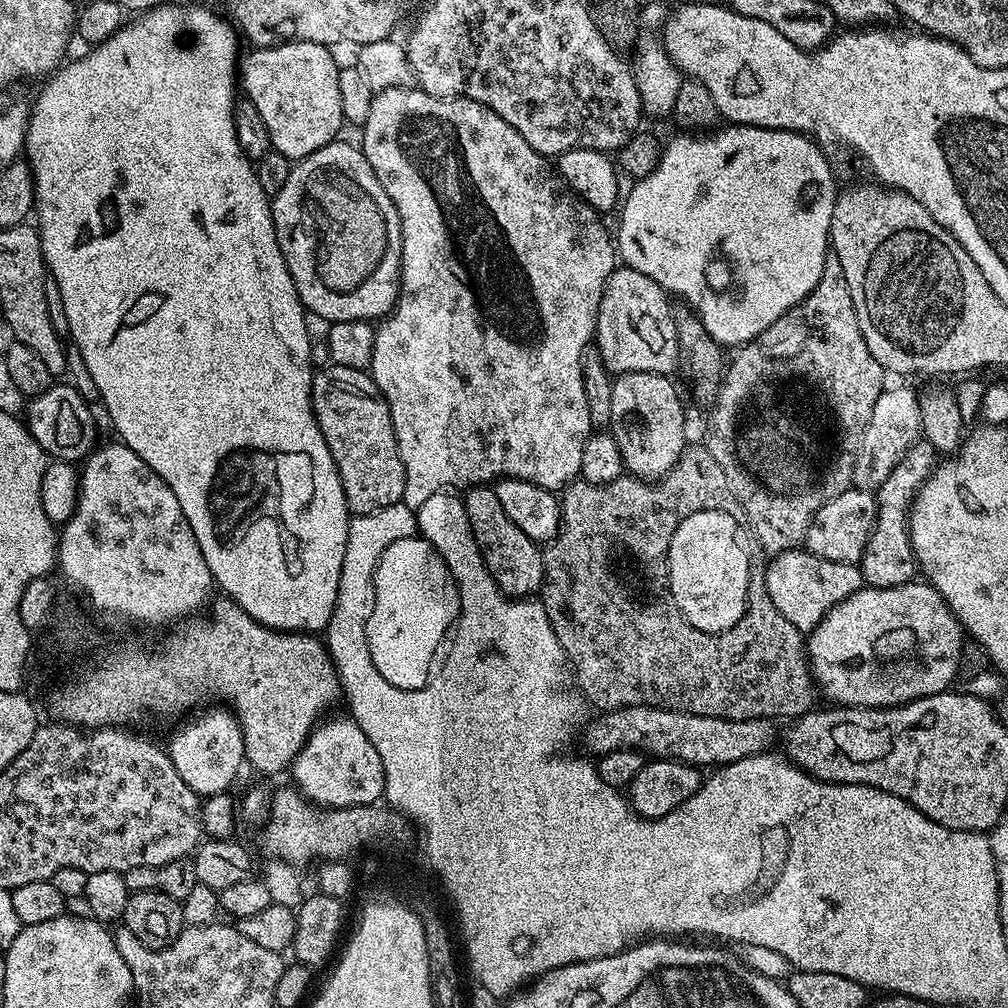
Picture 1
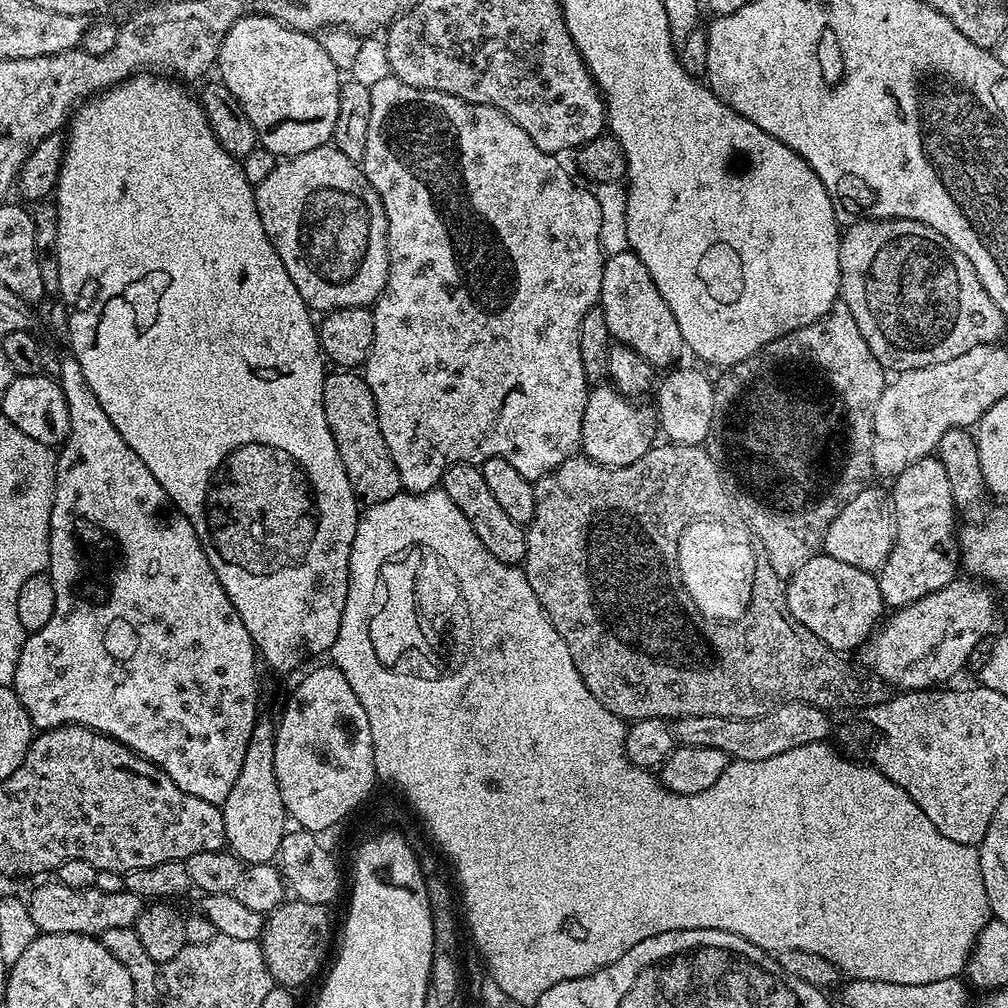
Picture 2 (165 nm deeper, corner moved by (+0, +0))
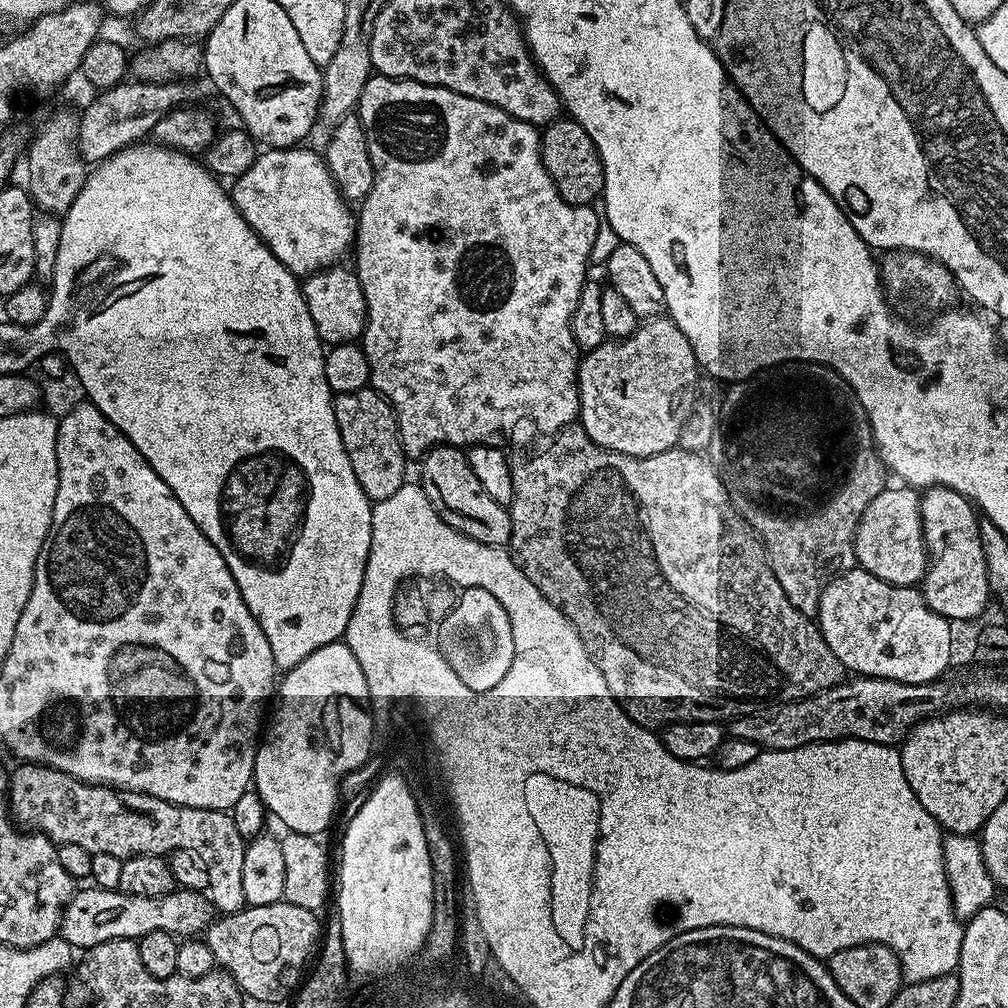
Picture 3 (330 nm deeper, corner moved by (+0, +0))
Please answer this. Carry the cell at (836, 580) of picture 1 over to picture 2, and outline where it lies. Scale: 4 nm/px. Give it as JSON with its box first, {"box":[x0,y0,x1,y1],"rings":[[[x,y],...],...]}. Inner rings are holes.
{"box":[786,554,886,654],"rings":[[[823,554],[814,555],[798,566],[798,570],[787,577],[786,591],[790,614],[802,622],[810,634],[818,634],[826,646],[841,654],[848,654],[851,648],[859,649],[876,631],[886,612],[880,582],[873,573],[858,566],[846,566],[846,562]]]}

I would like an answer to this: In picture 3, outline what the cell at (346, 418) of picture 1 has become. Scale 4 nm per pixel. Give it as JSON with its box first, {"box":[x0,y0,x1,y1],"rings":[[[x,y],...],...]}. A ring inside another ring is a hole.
{"box":[333,386,406,502],"rings":[[[365,386],[352,393],[342,393],[333,399],[334,418],[338,422],[338,434],[342,434],[342,446],[346,446],[346,454],[350,458],[350,466],[354,466],[354,478],[358,478],[358,486],[375,502],[382,498],[390,498],[406,482],[404,476],[404,460],[406,453],[400,443],[400,430],[396,427],[396,416],[392,405],[371,386]]]}

